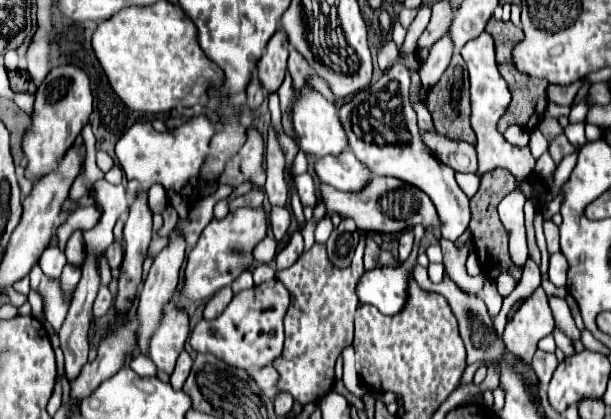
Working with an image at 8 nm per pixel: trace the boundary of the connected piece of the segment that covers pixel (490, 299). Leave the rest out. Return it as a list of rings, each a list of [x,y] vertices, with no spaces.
[[[485,278],[485,288],[483,288],[483,300],[485,300],[485,306],[487,306],[487,312],[491,318],[495,318],[499,312],[501,312],[501,306],[503,306],[503,296],[497,292],[495,284]]]

